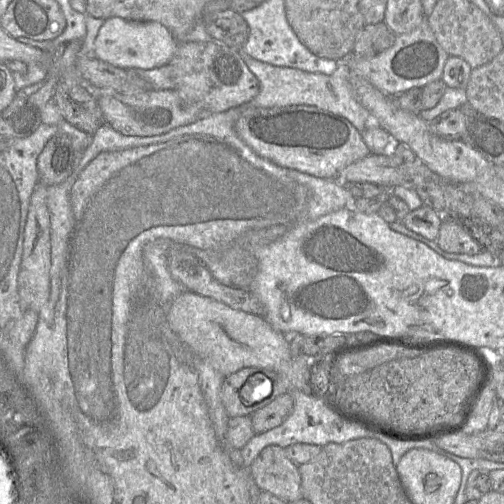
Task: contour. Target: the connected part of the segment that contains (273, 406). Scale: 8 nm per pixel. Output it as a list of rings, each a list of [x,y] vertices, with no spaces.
[[[291,392],[277,396],[251,415],[256,434],[264,433],[282,424],[292,413],[294,399]]]

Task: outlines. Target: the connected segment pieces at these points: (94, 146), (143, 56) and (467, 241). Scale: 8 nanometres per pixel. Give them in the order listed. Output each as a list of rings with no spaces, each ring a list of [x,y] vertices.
[[[102,124],[91,135],[91,140],[74,170],[79,171],[83,169],[98,154],[104,151],[119,151],[139,146],[147,146],[166,142],[172,138],[174,138],[172,137],[172,132],[148,137],[128,136],[114,130],[107,124]]]
[[[113,17],[104,20],[95,38],[97,59],[123,69],[154,69],[167,65],[178,46],[168,28],[157,22],[140,22]]]
[[[443,220],[435,241],[448,253],[475,255],[483,251],[482,246],[455,220]]]

